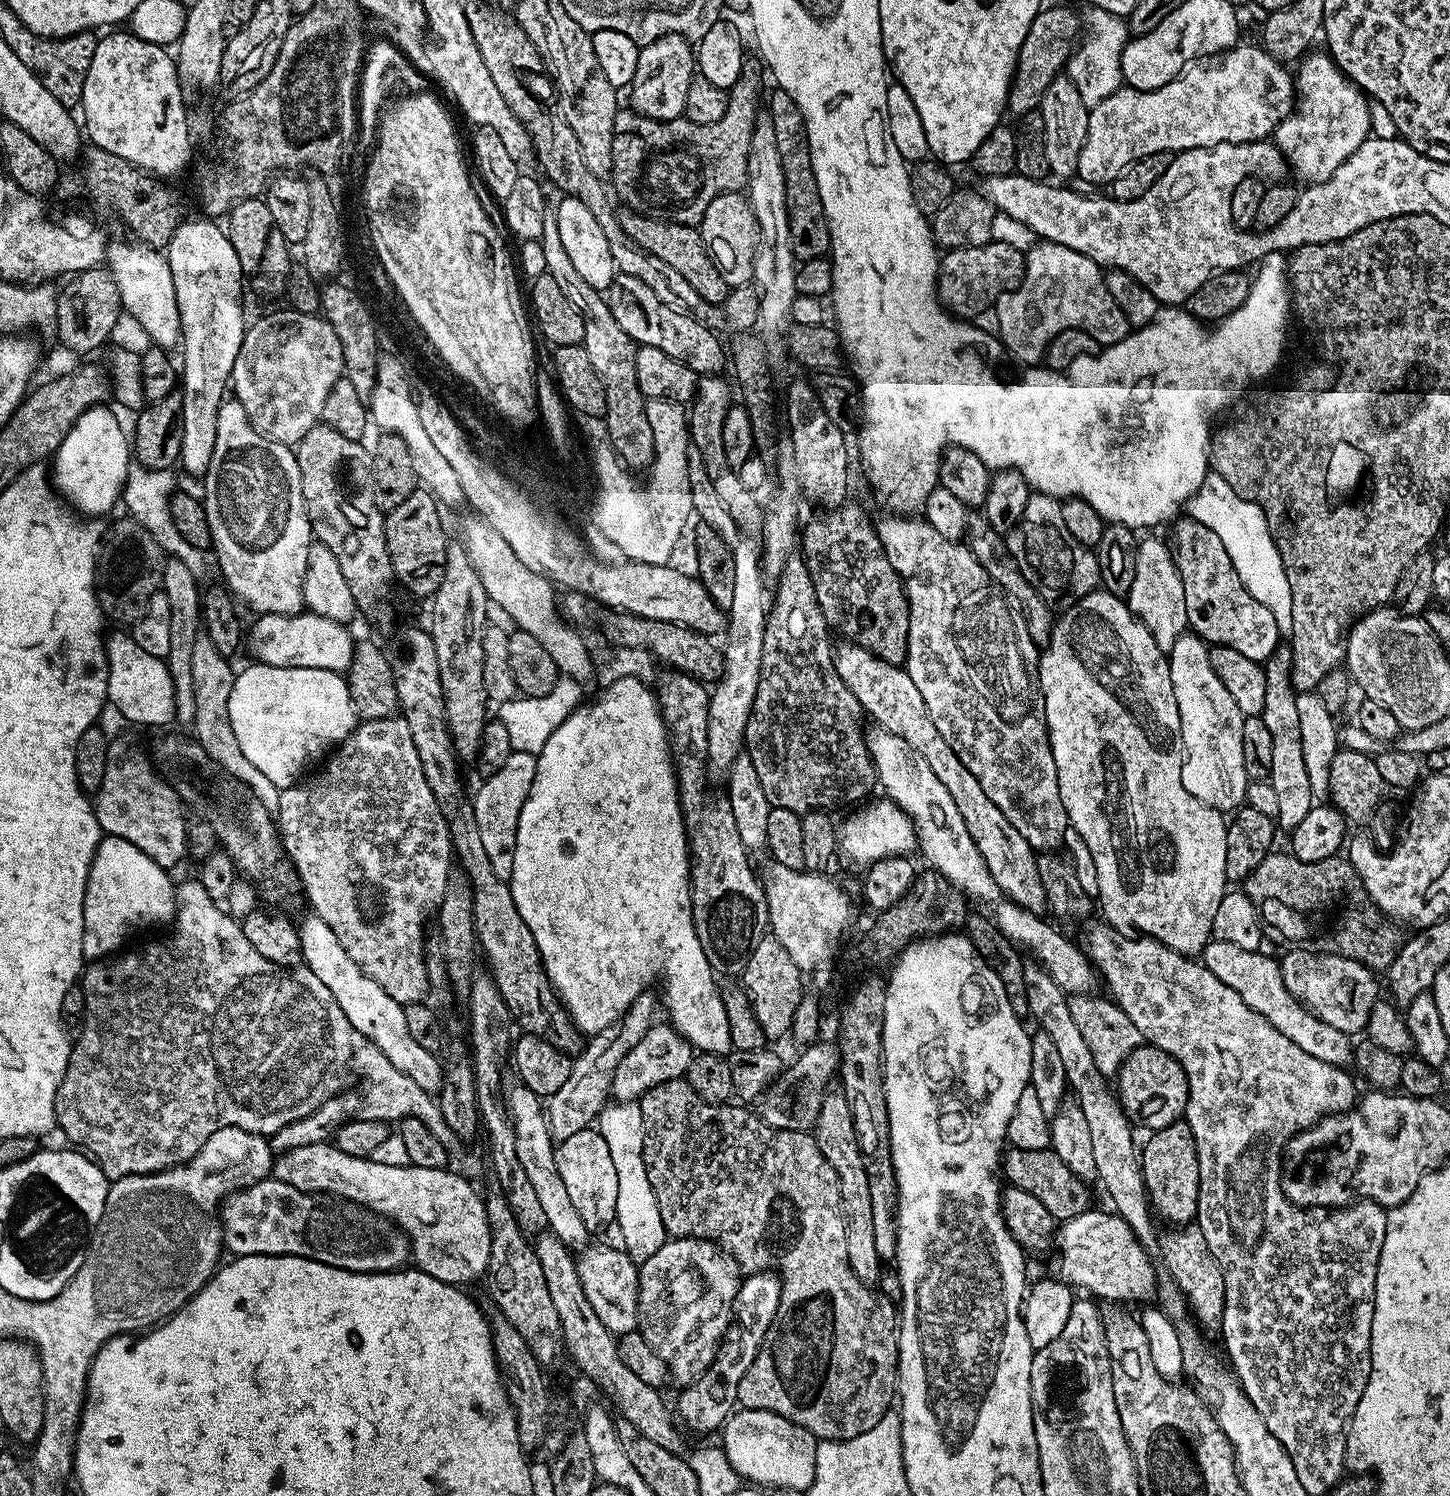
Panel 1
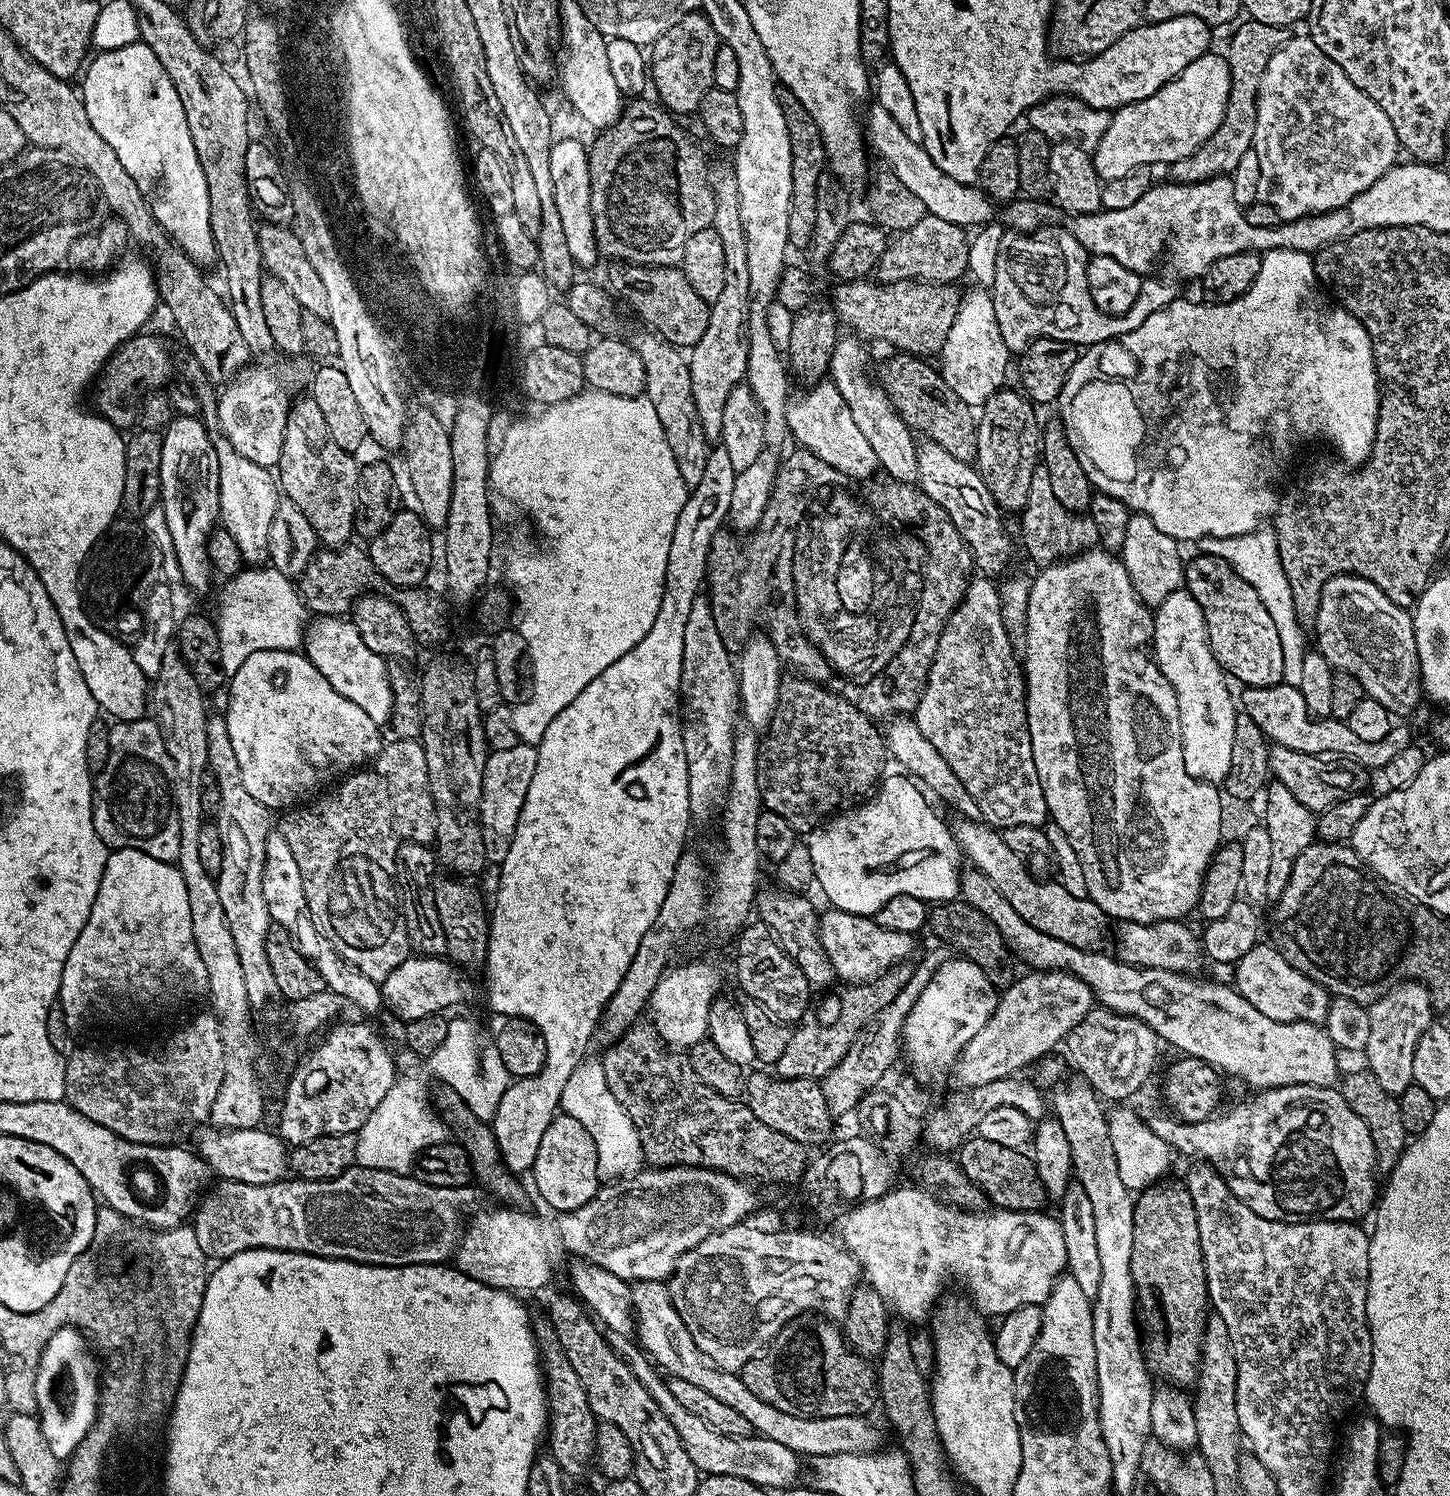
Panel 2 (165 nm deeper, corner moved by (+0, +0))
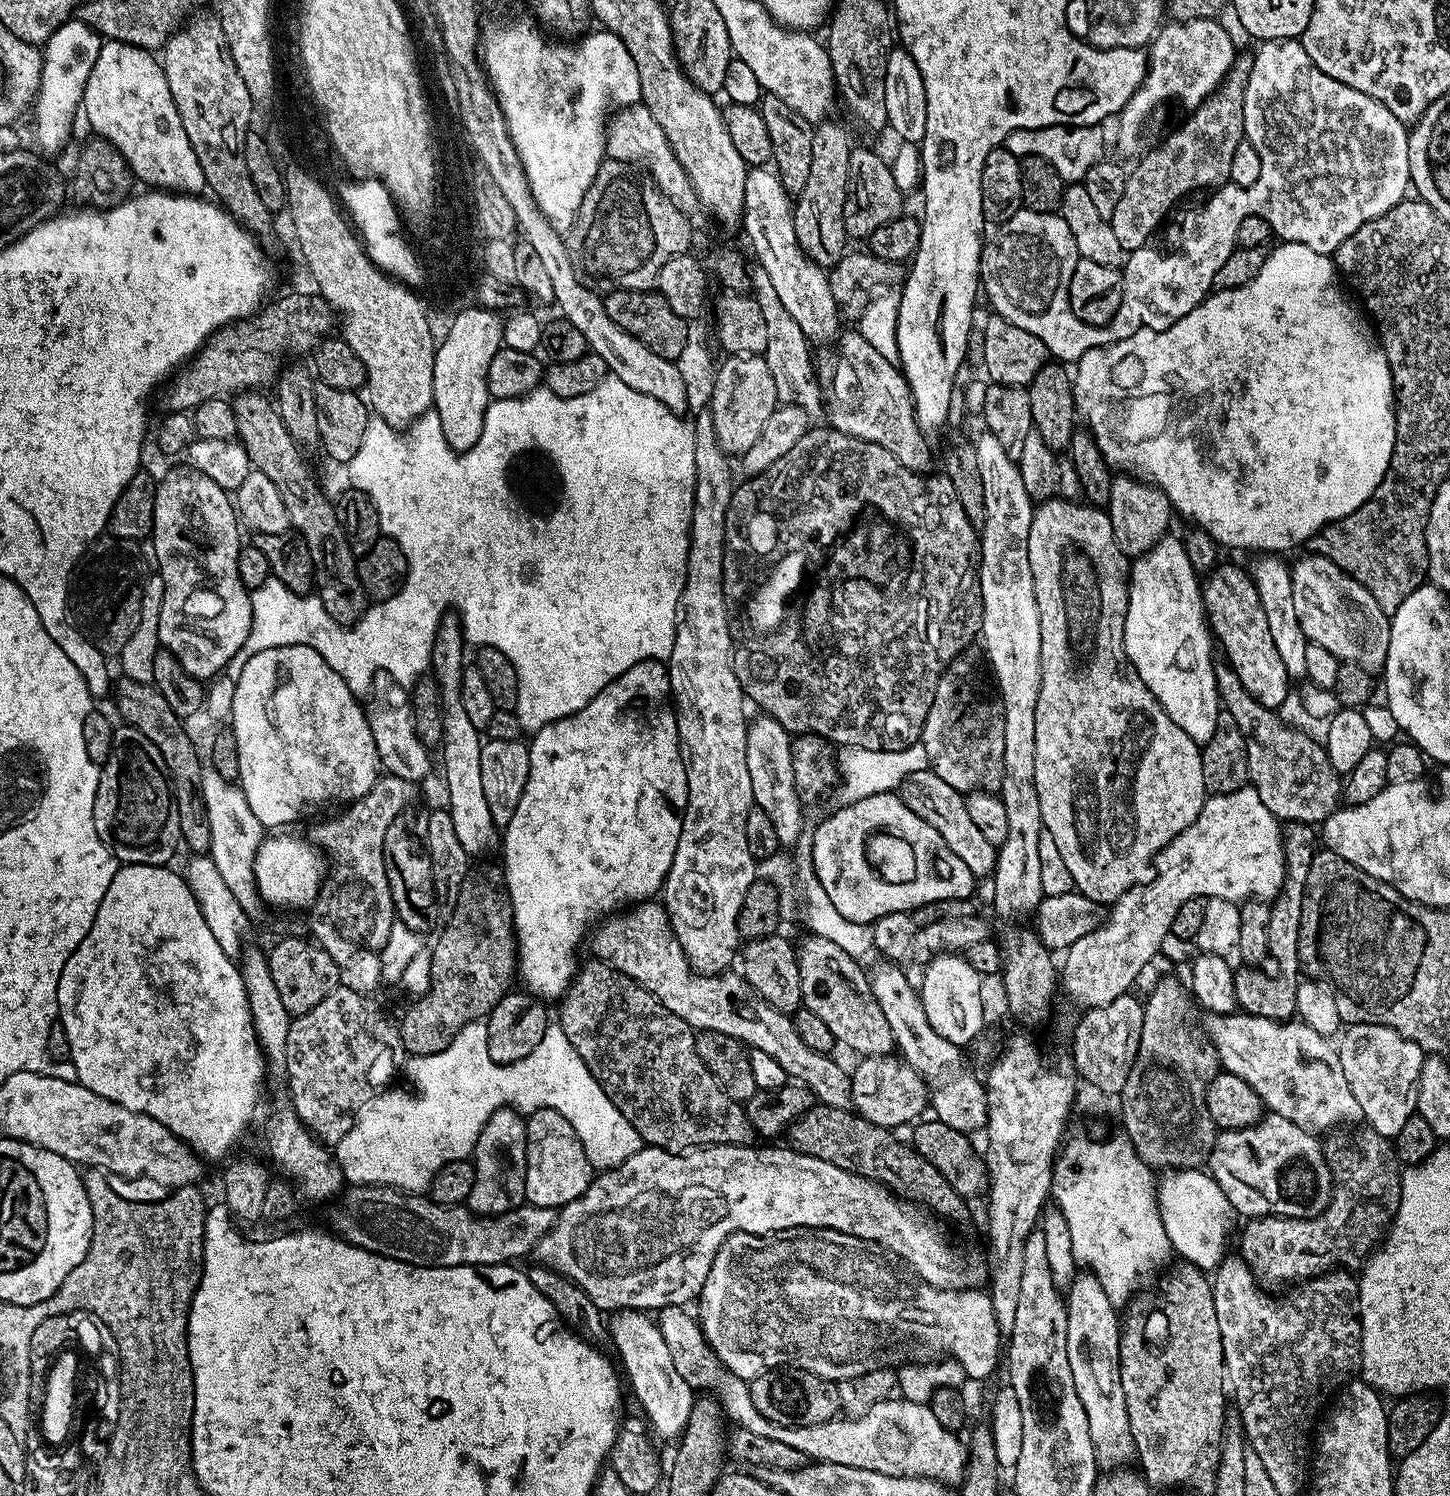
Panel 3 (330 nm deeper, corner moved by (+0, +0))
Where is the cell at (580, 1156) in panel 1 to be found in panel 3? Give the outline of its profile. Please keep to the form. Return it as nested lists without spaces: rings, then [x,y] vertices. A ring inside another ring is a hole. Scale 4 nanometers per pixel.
[[[537,1108],[526,1123],[526,1194],[527,1203],[543,1208],[562,1209],[587,1190],[594,1179],[592,1163],[586,1158],[584,1144],[574,1126],[553,1108]]]

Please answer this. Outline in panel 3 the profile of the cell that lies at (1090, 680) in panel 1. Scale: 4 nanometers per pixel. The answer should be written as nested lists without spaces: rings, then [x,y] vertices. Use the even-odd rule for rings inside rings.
[[[1049,498],[1032,513],[1030,538],[1028,539],[1030,570],[1034,578],[1034,594],[1038,598],[1040,625],[1042,626],[1042,690],[1038,694],[1038,710],[1034,714],[1034,786],[1038,790],[1038,806],[1042,810],[1044,831],[1054,837],[1058,851],[1070,869],[1070,878],[1075,891],[1081,892],[1095,904],[1111,906],[1130,888],[1135,888],[1144,871],[1149,871],[1156,855],[1186,826],[1200,817],[1206,799],[1204,775],[1202,774],[1201,745],[1196,744],[1166,714],[1166,710],[1156,701],[1154,694],[1138,678],[1134,666],[1129,662],[1124,649],[1124,619],[1128,609],[1128,577],[1130,564],[1114,538],[1110,518],[1103,507],[1087,502]]]

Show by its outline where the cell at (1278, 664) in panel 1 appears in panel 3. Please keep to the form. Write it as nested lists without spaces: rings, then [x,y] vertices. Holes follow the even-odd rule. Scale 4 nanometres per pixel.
[[[1285,823],[1282,835],[1286,874],[1280,893],[1270,904],[1268,956],[1265,957],[1262,967],[1252,966],[1244,970],[1248,972],[1235,973],[1237,1005],[1250,1016],[1261,1016],[1281,1022],[1296,1016],[1296,999],[1302,980],[1302,965],[1298,954],[1298,938],[1302,926],[1302,898],[1306,890],[1306,877],[1310,874],[1310,862],[1318,851],[1318,832],[1311,824]]]

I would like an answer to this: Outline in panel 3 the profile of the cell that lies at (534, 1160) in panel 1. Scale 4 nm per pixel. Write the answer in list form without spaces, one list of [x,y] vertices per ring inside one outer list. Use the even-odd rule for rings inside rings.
[[[625,1308],[607,1321],[606,1328],[610,1333],[610,1340],[612,1336],[612,1344],[616,1347],[617,1354],[620,1355],[619,1363],[627,1383],[628,1380],[632,1383],[632,1390],[640,1399],[640,1404],[652,1423],[651,1431],[664,1440],[675,1441],[682,1436],[690,1418],[694,1389],[678,1374],[673,1355],[663,1341],[657,1321],[647,1311]]]

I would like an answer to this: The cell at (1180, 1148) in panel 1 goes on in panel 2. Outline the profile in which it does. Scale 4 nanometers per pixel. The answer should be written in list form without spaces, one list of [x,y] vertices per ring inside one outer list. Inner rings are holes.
[[[1156,1184],[1145,1188],[1133,1201],[1130,1268],[1136,1286],[1138,1327],[1149,1369],[1169,1385],[1192,1386],[1200,1367],[1200,1344],[1204,1340],[1204,1322],[1210,1308],[1197,1212],[1186,1188],[1159,1188]]]

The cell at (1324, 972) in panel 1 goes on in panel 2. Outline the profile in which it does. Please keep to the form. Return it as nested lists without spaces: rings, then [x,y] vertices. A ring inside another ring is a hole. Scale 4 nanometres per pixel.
[[[1258,942],[1234,966],[1233,985],[1260,1014],[1278,1022],[1306,1021],[1323,1025],[1330,994],[1325,988],[1290,966],[1275,945]]]

